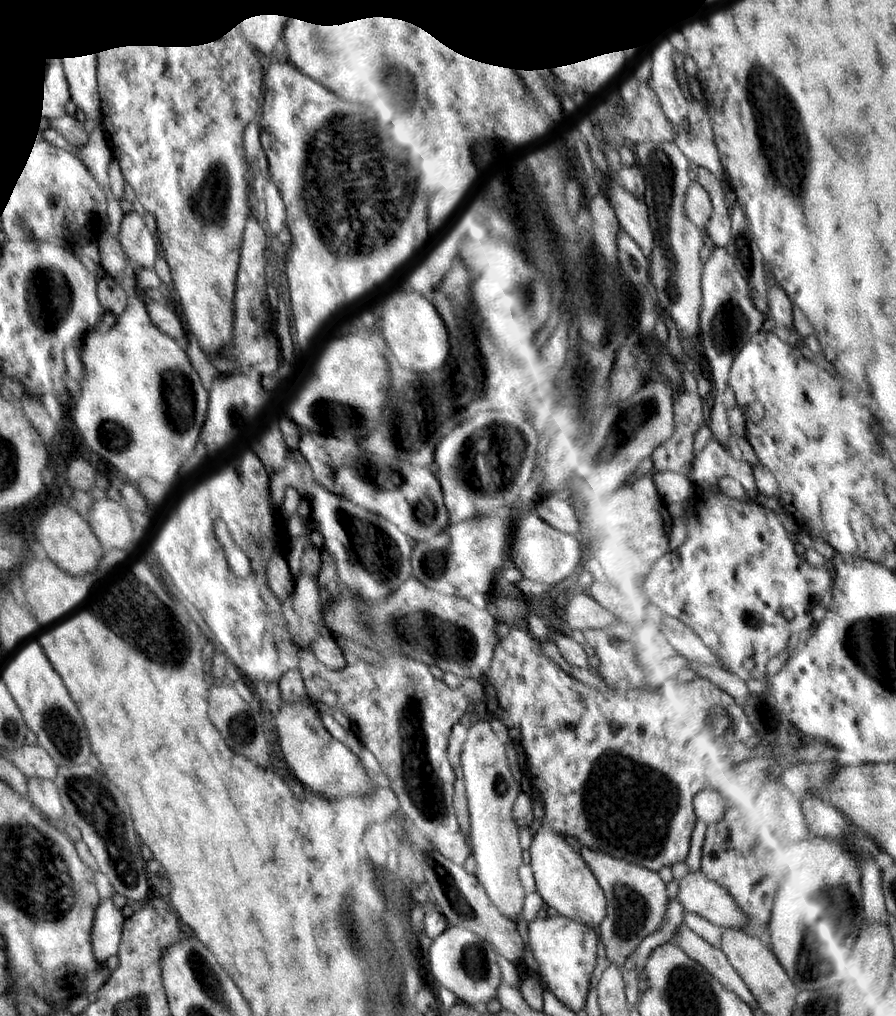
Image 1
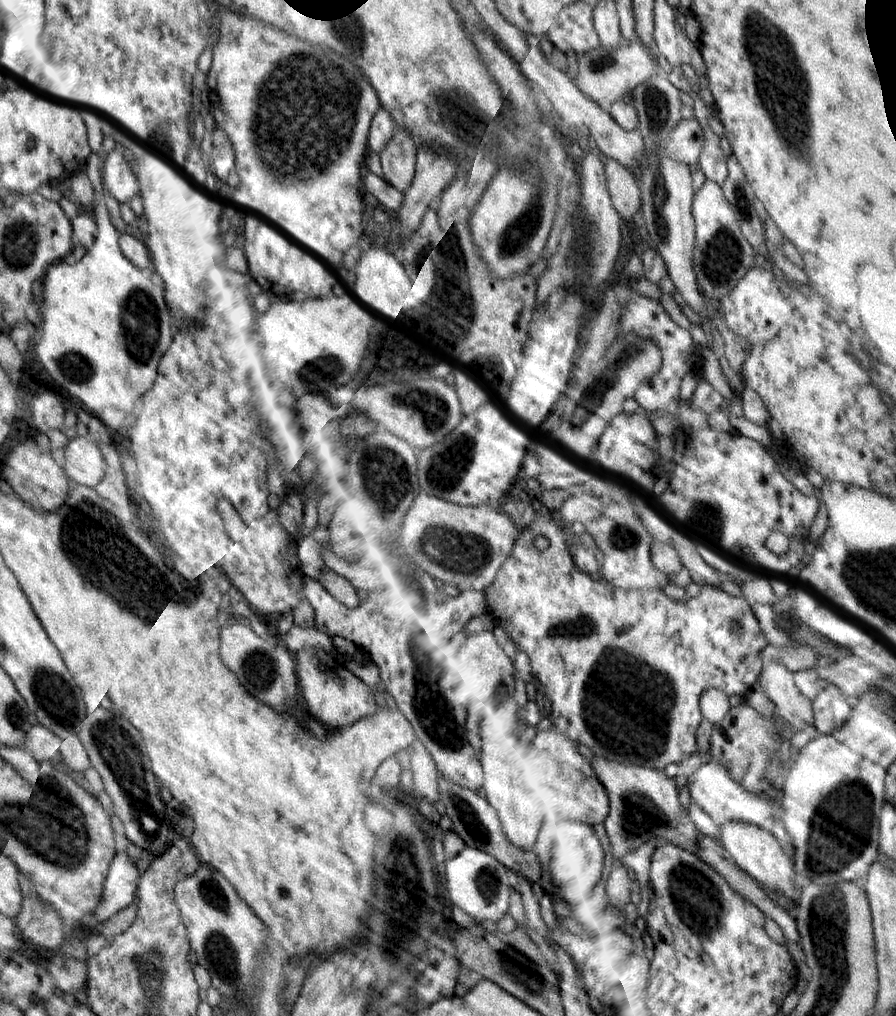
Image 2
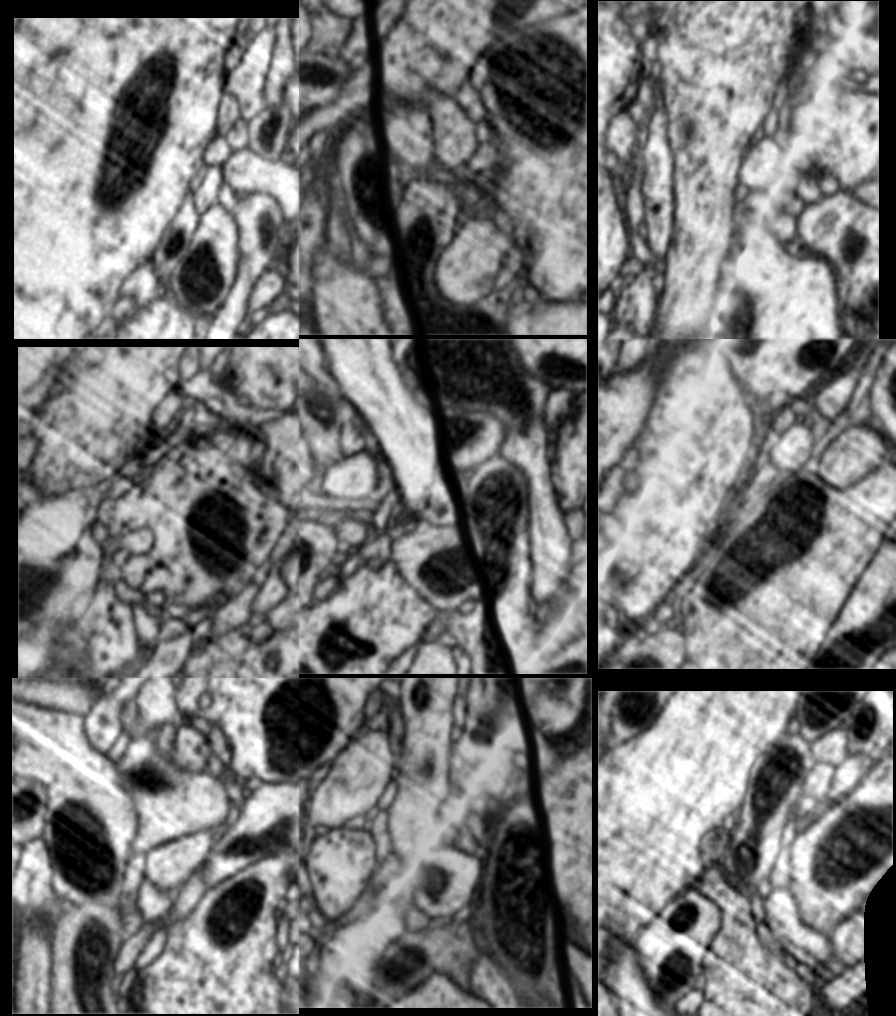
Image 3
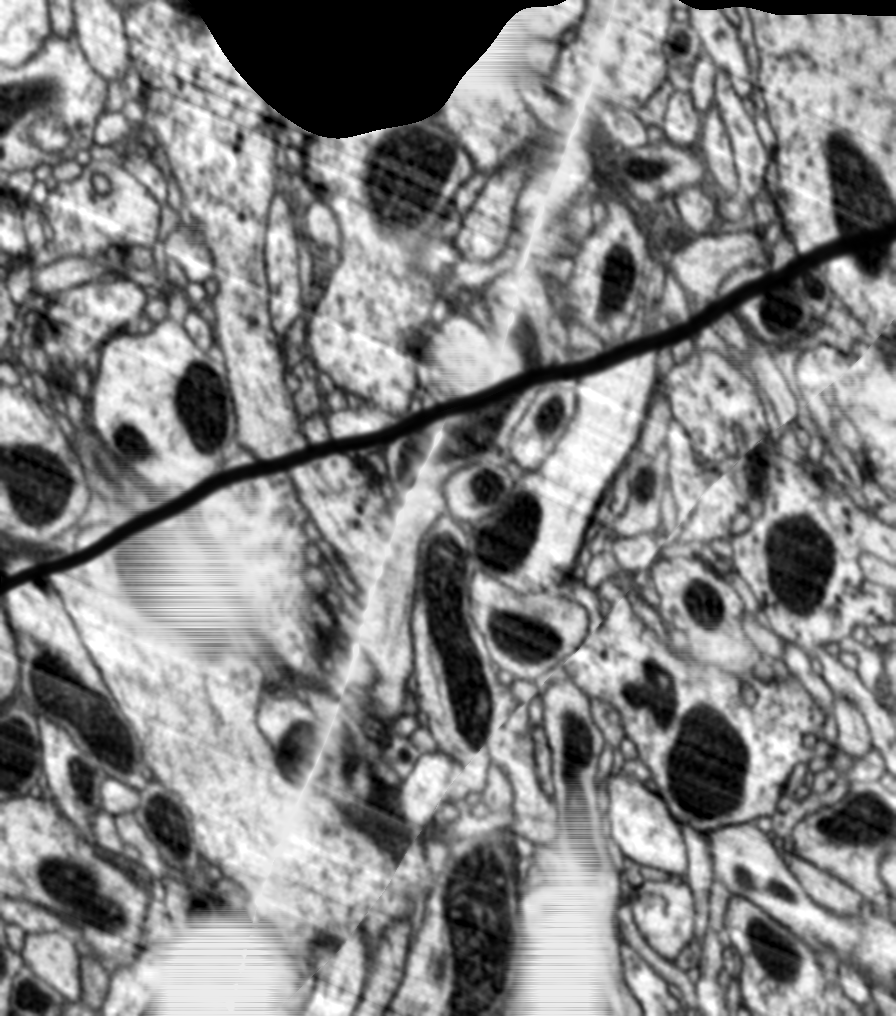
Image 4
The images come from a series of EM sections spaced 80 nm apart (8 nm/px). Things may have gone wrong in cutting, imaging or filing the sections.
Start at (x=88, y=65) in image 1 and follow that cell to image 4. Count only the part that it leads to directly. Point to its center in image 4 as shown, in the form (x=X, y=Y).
(x=99, y=26)

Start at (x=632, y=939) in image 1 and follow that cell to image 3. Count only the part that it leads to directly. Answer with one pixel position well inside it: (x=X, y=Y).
(x=278, y=818)

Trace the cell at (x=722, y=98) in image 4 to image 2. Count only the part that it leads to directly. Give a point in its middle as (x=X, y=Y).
(x=670, y=41)

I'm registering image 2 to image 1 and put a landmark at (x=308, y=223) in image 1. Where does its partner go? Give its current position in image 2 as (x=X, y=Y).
(x=250, y=161)

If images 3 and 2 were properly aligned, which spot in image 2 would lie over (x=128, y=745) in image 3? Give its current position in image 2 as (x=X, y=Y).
(x=800, y=721)

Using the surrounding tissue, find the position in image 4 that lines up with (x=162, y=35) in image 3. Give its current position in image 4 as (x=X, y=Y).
(x=835, y=106)

